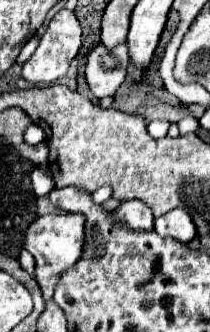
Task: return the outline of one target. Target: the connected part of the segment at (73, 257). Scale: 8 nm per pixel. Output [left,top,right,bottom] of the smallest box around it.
[24,213,84,301]

